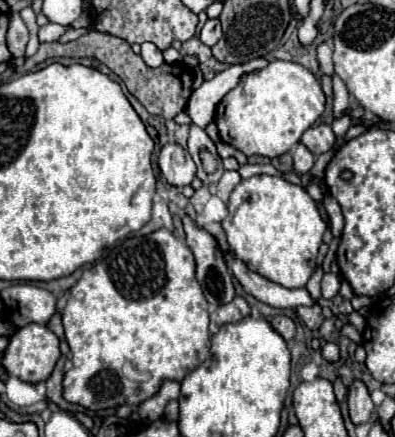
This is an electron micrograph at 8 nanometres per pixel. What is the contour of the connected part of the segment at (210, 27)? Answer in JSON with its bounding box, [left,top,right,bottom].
[201,19,221,47]

